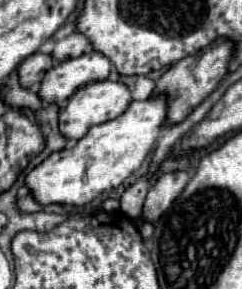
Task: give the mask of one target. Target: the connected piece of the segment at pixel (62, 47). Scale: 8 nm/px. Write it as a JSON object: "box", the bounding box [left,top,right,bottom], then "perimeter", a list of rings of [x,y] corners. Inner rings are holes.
{"box":[51,33,89,61],"perimeter":[[[71,33],[69,37],[55,43],[51,57],[55,61],[67,61],[67,59],[73,59],[73,57],[79,57],[81,53],[85,53],[87,45],[89,45],[89,41],[81,33]]]}

